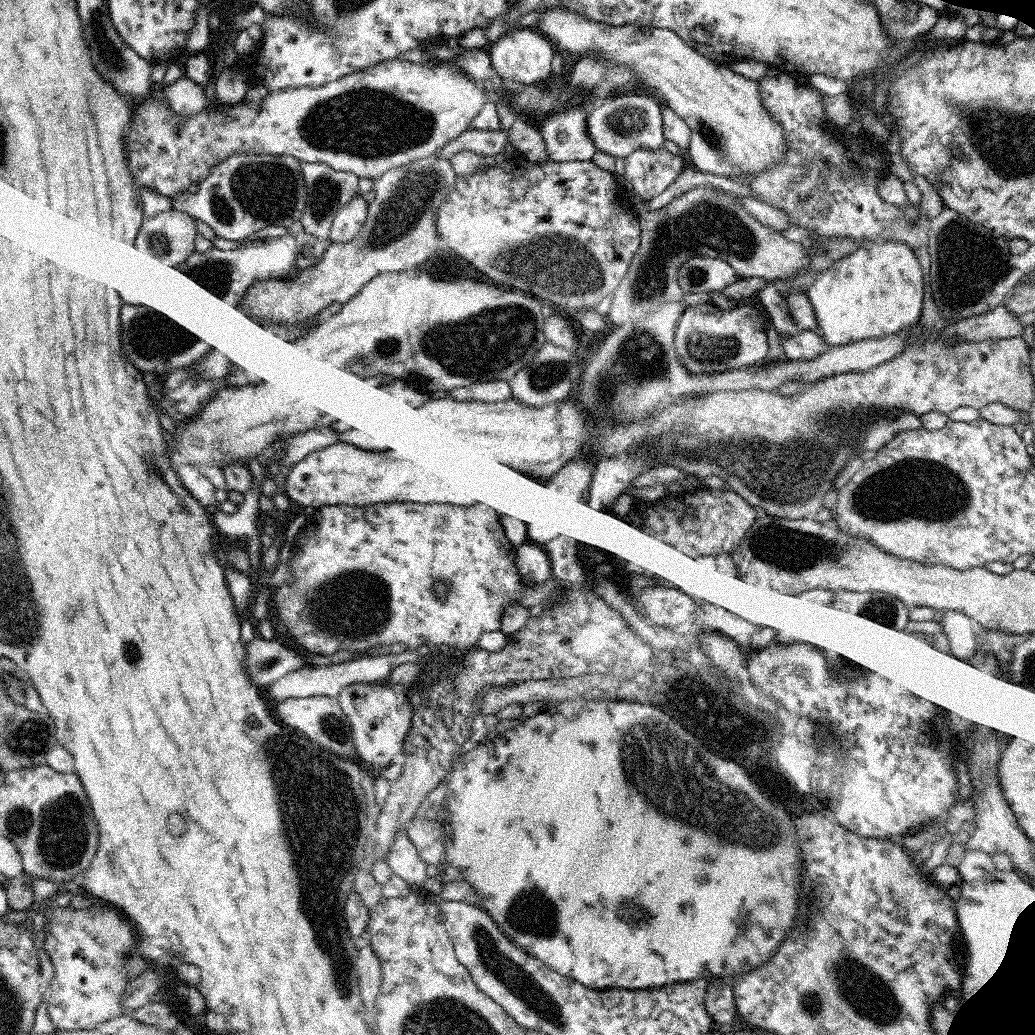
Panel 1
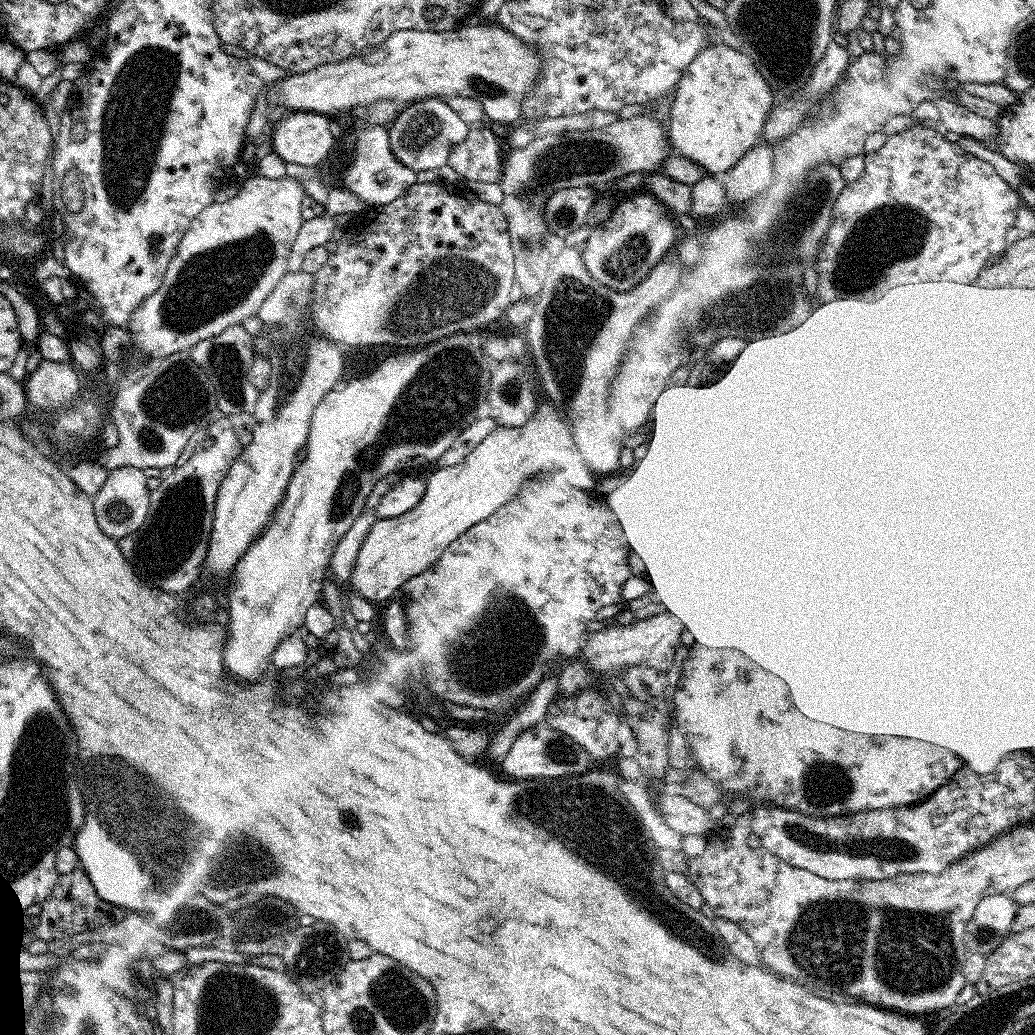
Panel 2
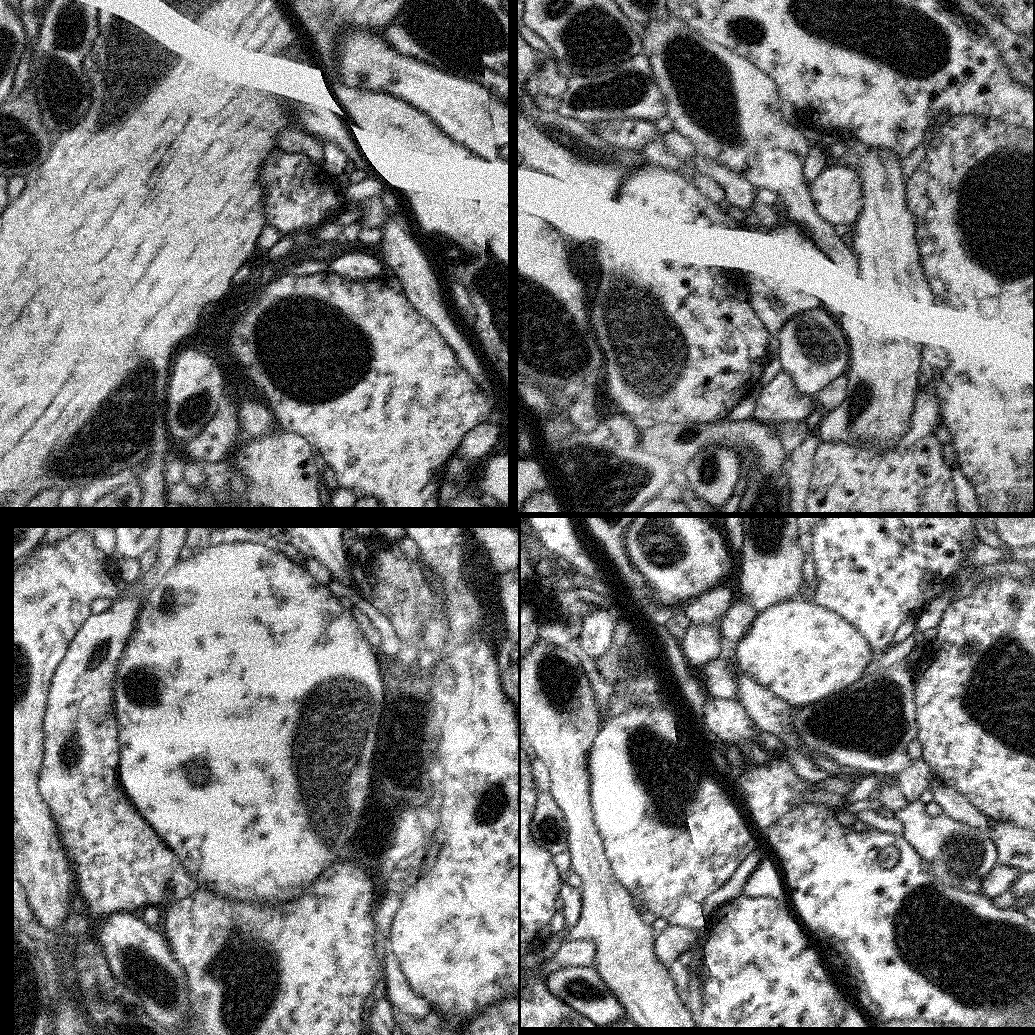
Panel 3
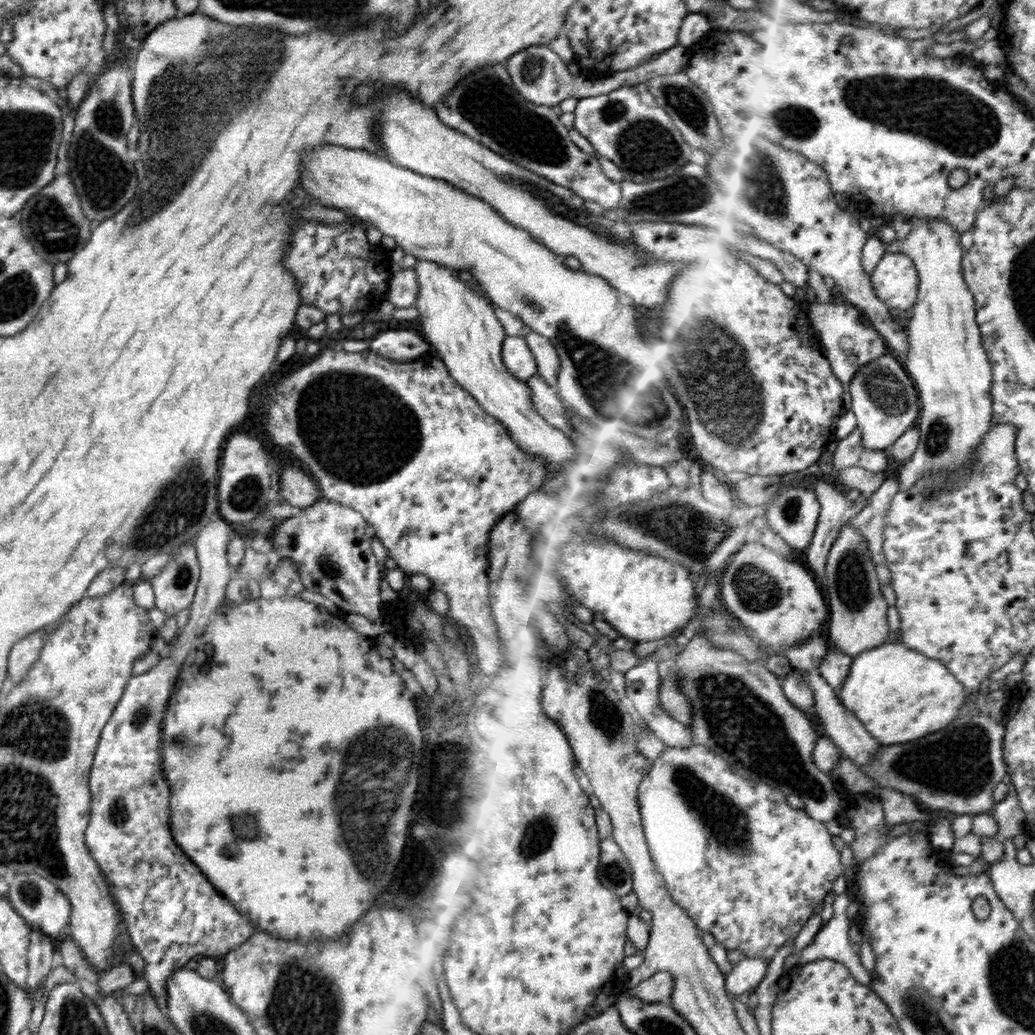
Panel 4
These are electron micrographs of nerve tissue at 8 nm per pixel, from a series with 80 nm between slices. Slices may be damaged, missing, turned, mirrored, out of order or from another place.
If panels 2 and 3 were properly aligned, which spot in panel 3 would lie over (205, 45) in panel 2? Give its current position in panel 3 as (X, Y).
(944, 107)

